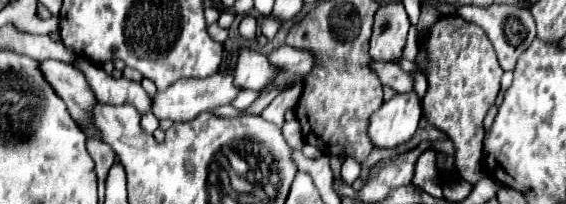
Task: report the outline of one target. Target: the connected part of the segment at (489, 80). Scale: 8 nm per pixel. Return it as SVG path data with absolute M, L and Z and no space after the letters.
M446 16L430 30L430 36L424 36L418 60L428 76L428 92L422 100L426 120L452 140L458 176L475 184L489 175L482 157L482 120L500 90L502 68L496 52L482 28L464 22L460 16Z

